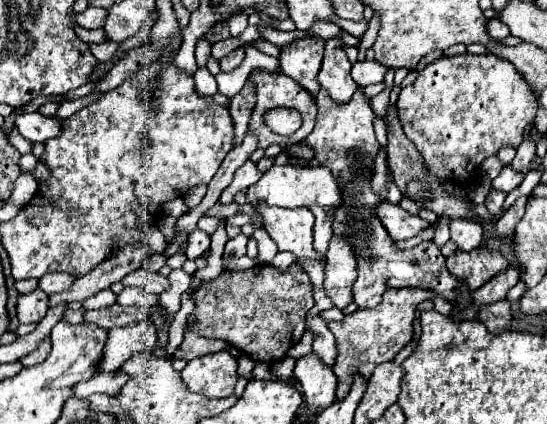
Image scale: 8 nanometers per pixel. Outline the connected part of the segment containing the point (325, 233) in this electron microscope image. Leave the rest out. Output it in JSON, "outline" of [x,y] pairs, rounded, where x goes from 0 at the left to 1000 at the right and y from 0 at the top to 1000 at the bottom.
{"outline":[[[497,392],[490,406],[483,406],[483,415],[450,448],[450,472],[461,486],[472,486],[475,476],[490,481],[490,486],[519,486],[519,491],[548,491],[556,481],[563,481],[559,491],[570,495],[570,505],[578,509],[578,528],[574,528],[574,575],[578,590],[585,590],[589,599],[596,599],[600,590],[600,571],[607,561],[607,491],[614,491],[614,476],[622,476],[622,453],[614,439],[614,420],[607,420],[607,406],[592,392]]]}

